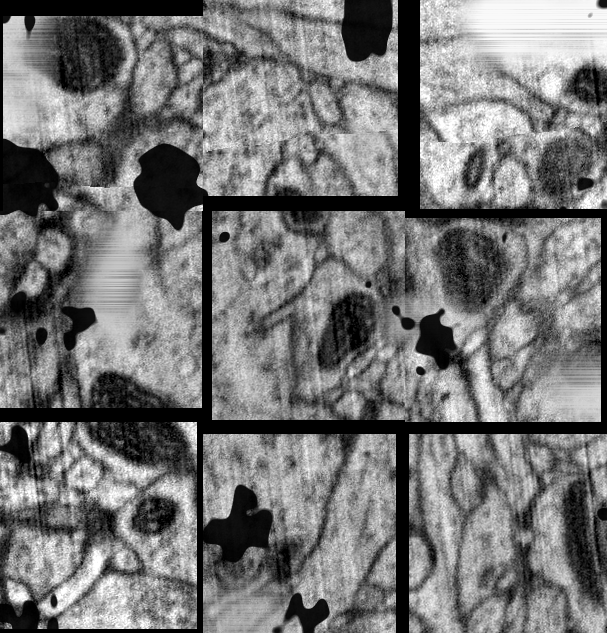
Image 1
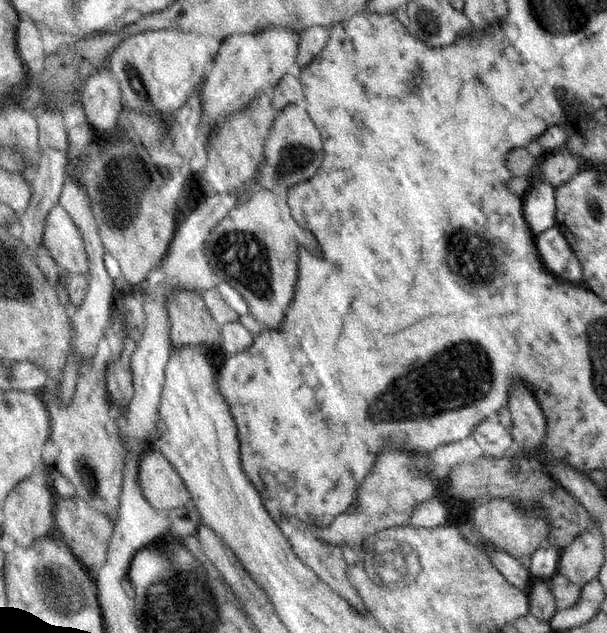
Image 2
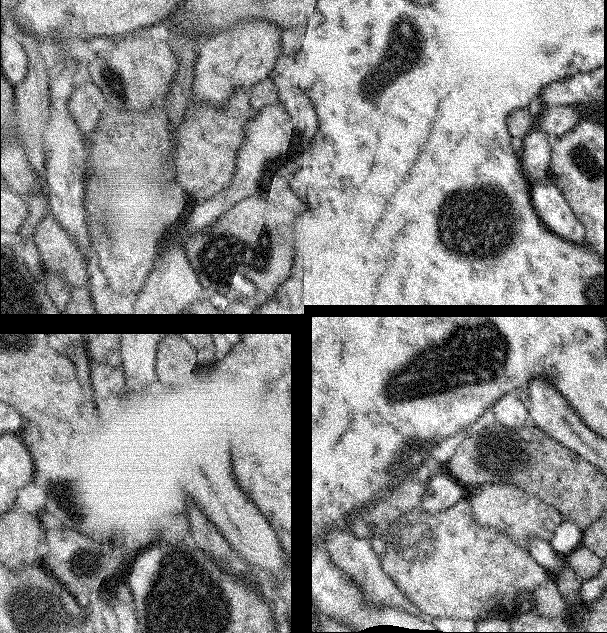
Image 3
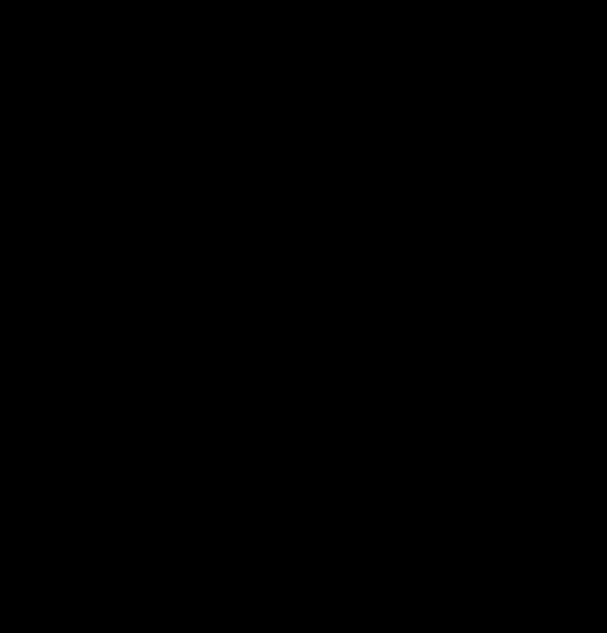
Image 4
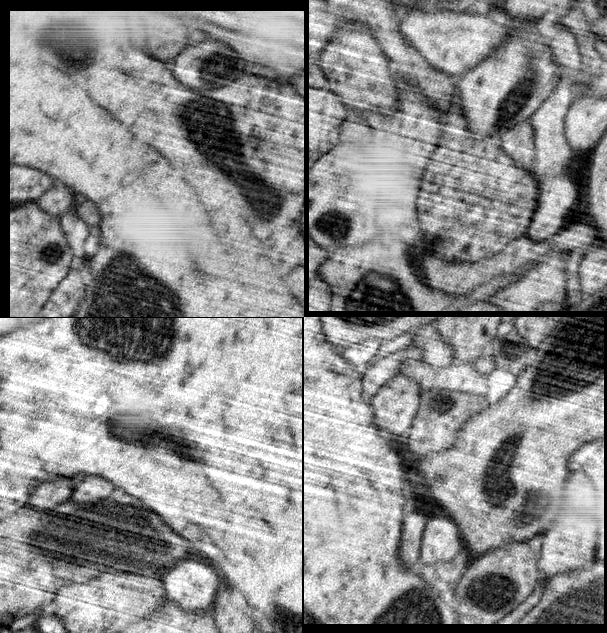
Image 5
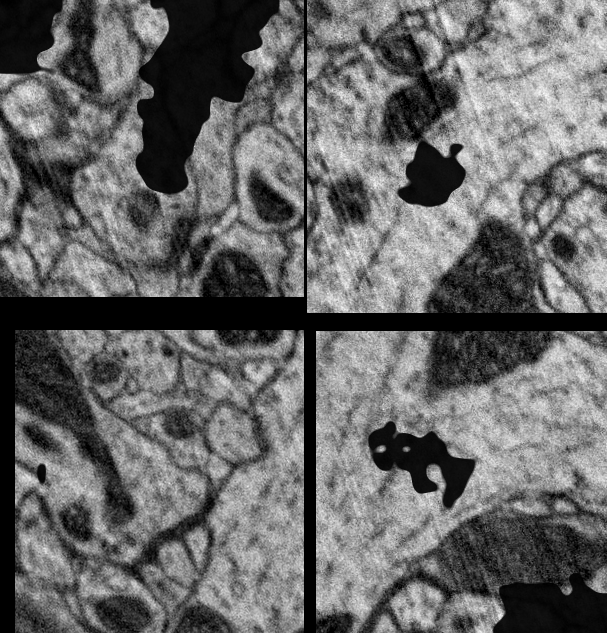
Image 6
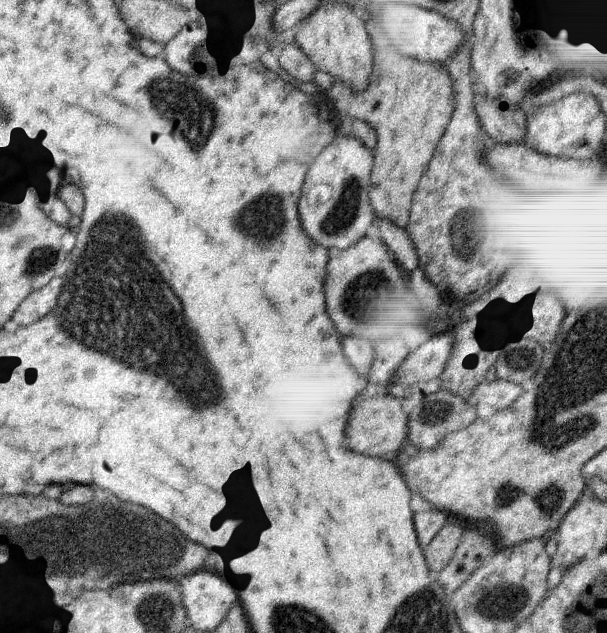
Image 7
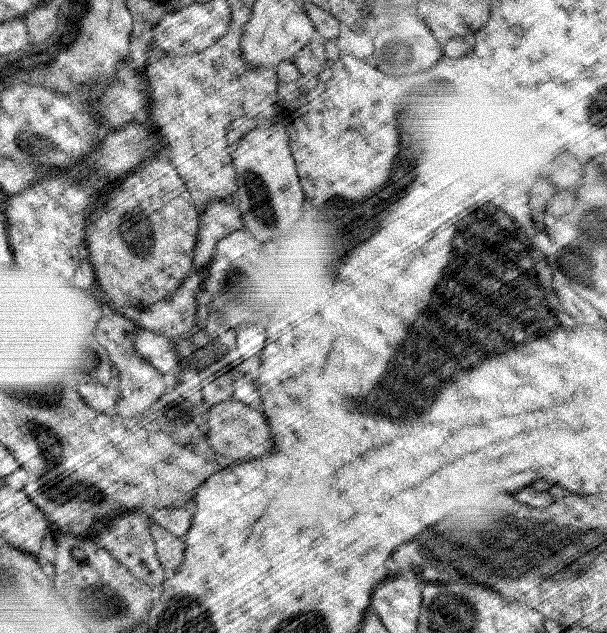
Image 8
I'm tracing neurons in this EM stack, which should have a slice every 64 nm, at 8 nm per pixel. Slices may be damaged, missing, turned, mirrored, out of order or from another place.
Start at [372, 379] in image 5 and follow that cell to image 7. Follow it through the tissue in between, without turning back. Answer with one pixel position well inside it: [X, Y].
[425, 362]

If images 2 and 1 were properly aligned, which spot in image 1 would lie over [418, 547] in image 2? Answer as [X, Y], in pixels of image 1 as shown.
[144, 596]

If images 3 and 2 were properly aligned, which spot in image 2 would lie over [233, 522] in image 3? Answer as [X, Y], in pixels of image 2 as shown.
[231, 519]

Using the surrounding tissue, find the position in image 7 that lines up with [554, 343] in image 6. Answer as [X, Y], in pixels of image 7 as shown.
[64, 329]

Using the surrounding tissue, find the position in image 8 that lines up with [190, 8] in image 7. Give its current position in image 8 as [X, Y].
[416, 8]

